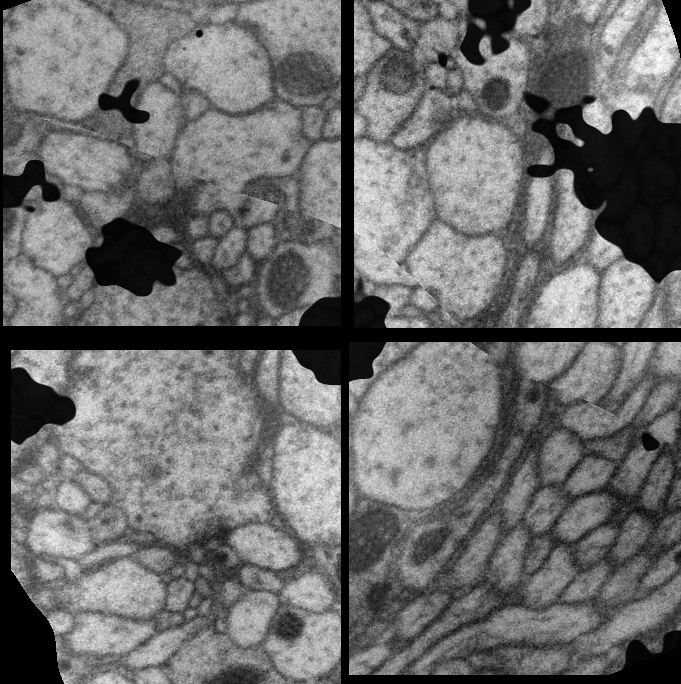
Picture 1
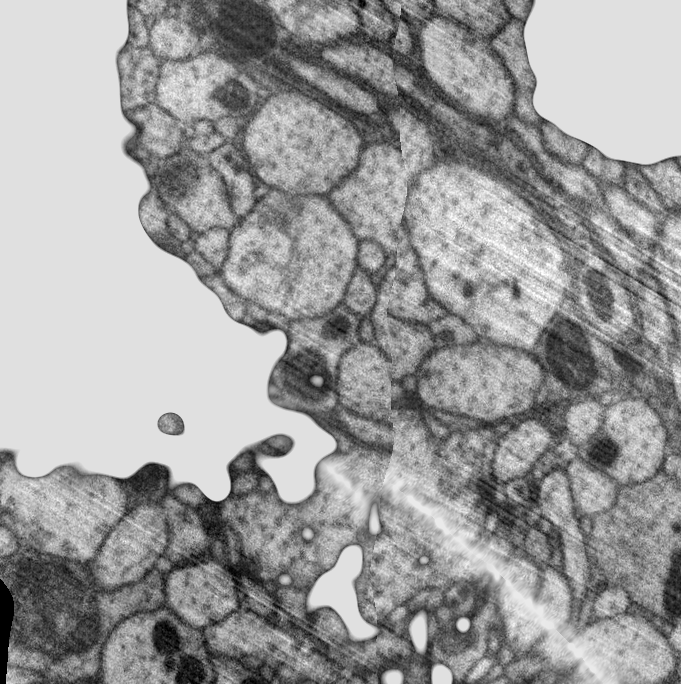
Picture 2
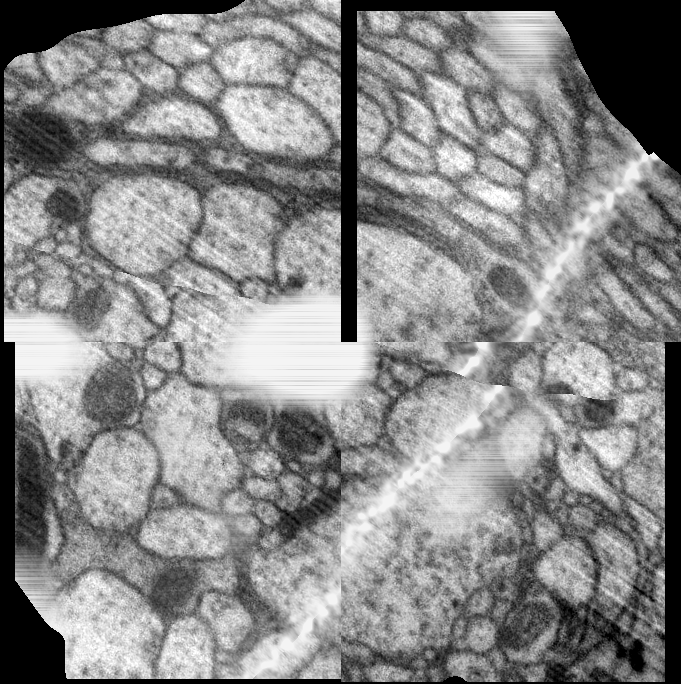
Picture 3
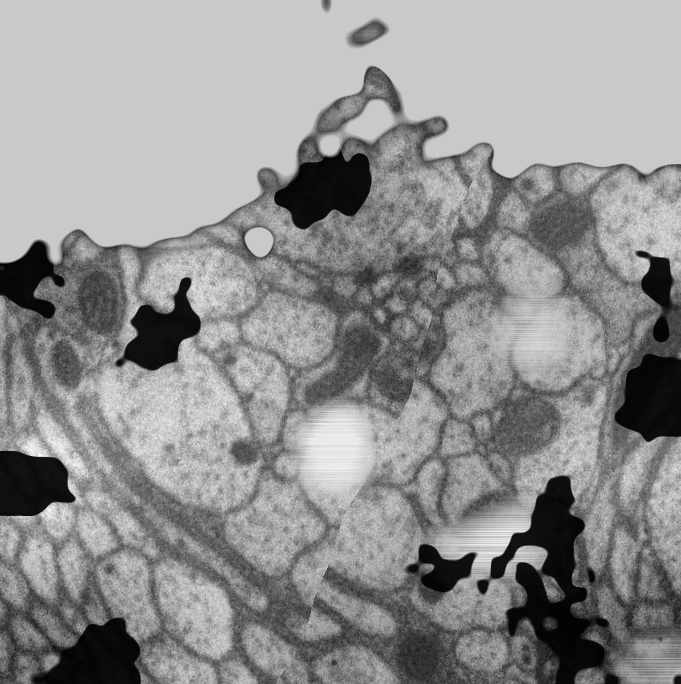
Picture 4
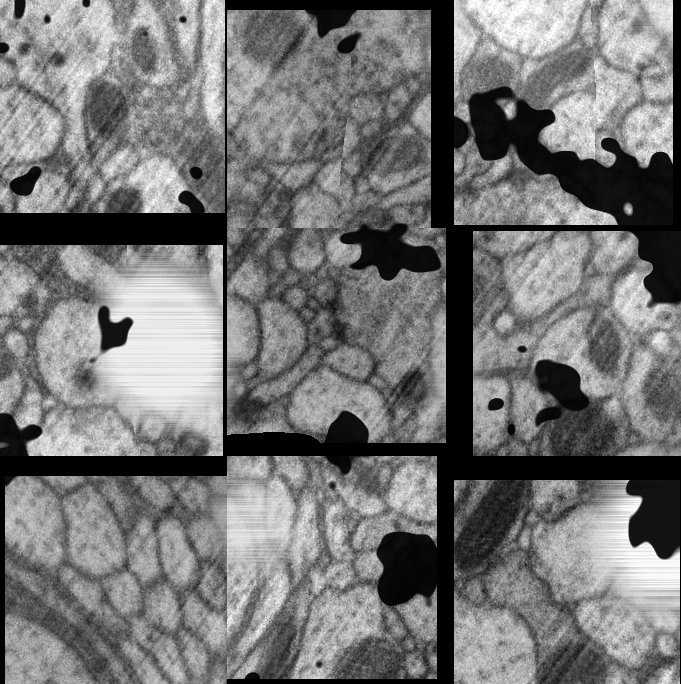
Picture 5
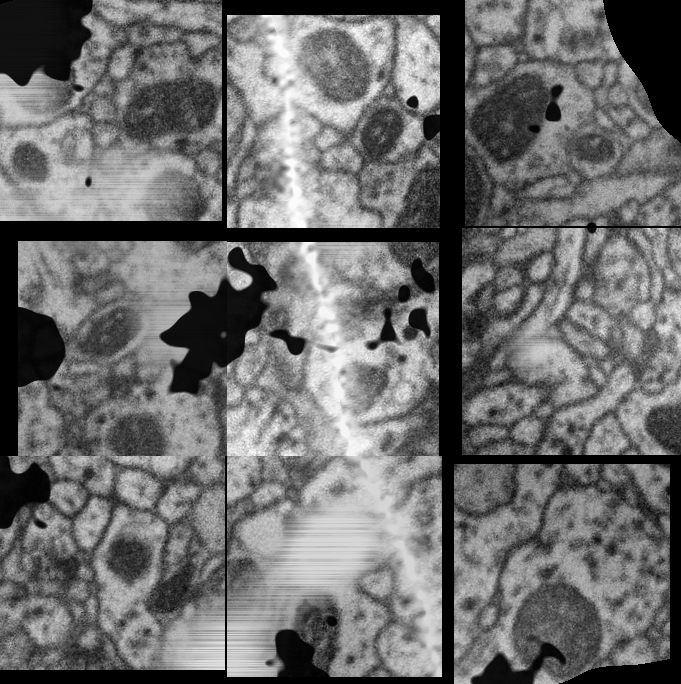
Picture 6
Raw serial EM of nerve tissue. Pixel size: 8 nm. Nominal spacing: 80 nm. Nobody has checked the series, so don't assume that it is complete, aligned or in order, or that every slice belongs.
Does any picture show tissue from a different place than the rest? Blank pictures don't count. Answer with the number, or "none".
6

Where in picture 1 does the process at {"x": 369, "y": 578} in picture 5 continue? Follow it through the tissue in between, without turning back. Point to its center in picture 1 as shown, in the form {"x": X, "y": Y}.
{"x": 439, "y": 37}

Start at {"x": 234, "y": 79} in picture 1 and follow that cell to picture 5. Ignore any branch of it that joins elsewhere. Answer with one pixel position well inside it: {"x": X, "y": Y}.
{"x": 577, "y": 555}

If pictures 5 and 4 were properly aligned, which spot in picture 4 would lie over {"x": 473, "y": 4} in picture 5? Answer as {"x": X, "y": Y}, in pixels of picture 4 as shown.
{"x": 433, "y": 412}

